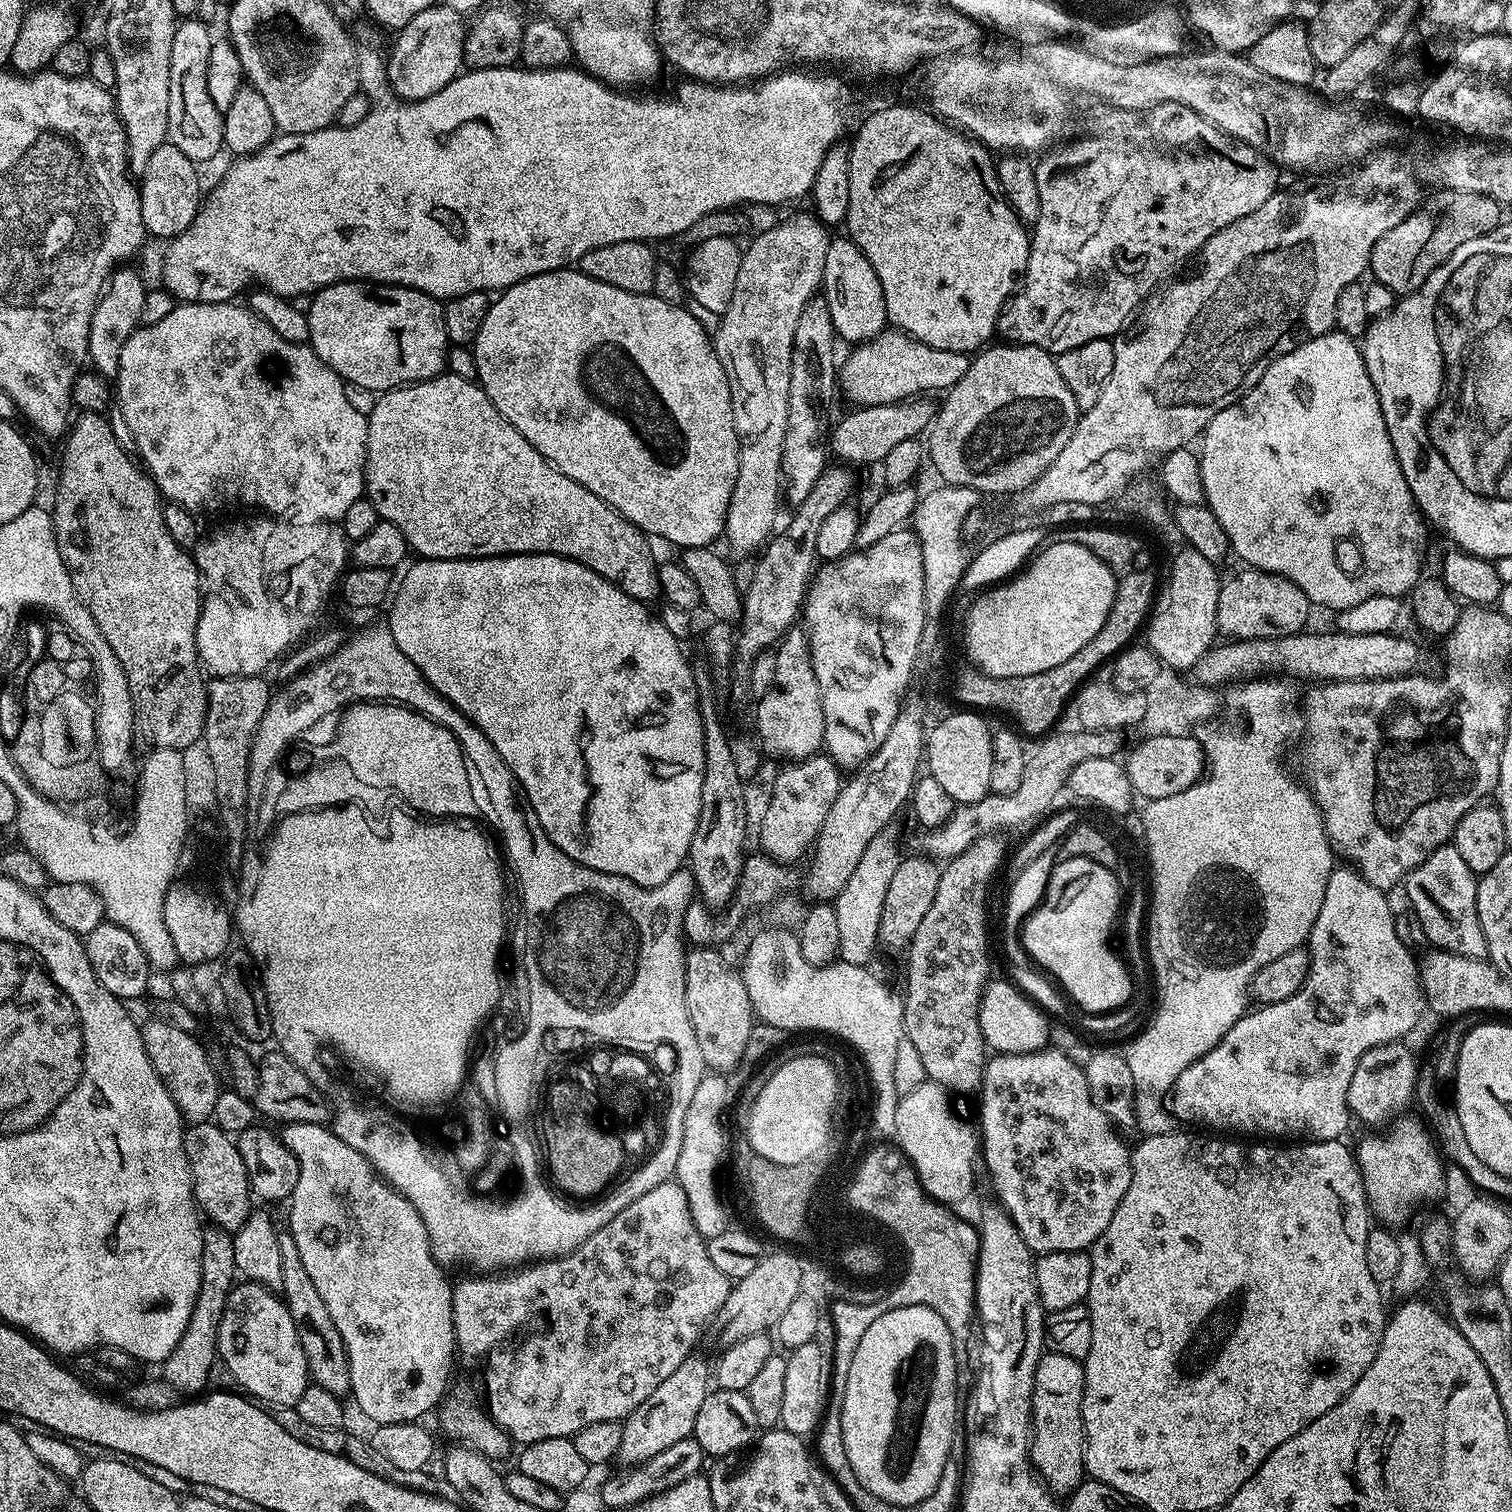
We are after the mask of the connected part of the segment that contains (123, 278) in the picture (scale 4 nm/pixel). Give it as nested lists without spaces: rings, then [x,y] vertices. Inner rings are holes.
[[[120,266],[108,277],[100,301],[96,304],[94,314],[90,318],[90,334],[88,335],[88,359],[97,373],[115,374],[118,370],[118,358],[122,354],[122,346],[126,346],[126,338],[141,327],[144,316],[144,304],[140,301],[140,291],[144,284],[132,266]]]

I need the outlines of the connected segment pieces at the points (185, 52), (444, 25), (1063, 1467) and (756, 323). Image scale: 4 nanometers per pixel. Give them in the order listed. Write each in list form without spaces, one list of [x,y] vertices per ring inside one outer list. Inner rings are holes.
[[[184,18],[177,23],[174,42],[170,46],[167,143],[178,146],[178,150],[193,162],[212,160],[224,148],[224,118],[210,102],[206,90],[206,62],[210,62],[213,43],[214,36],[207,25],[195,18]]]
[[[433,4],[416,14],[397,36],[386,58],[389,86],[401,101],[425,100],[455,80],[463,65],[465,19],[443,4]]]
[[[1045,1351],[1034,1374],[1032,1391],[1032,1466],[1057,1494],[1071,1494],[1085,1479],[1084,1470],[1084,1366],[1066,1354]]]
[[[815,215],[792,216],[765,232],[757,231],[743,249],[738,278],[734,278],[734,290],[730,302],[722,310],[724,316],[714,328],[716,353],[726,370],[730,382],[730,398],[734,414],[734,430],[738,438],[738,478],[734,482],[734,494],[726,514],[723,535],[736,552],[759,553],[773,535],[776,524],[776,507],[782,504],[782,446],[788,425],[790,406],[790,362],[794,346],[794,329],[798,318],[812,297],[821,291],[826,270],[826,250],[830,234]]]

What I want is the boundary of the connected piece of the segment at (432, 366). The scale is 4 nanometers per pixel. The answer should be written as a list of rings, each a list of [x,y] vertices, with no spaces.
[[[340,280],[337,284],[321,288],[312,296],[312,305],[306,315],[310,326],[310,334],[308,335],[310,347],[316,351],[318,358],[322,358],[322,362],[326,362],[326,366],[333,368],[349,385],[355,386],[357,384],[358,387],[372,392],[371,394],[390,392],[393,388],[403,388],[405,384],[416,384],[419,380],[432,380],[445,371],[448,363],[450,341],[444,329],[444,304],[434,299],[433,296],[427,296],[413,288],[402,288],[391,284],[373,286],[362,280]]]

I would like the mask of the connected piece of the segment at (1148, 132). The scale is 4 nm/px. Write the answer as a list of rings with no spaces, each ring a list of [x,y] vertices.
[[[1159,104],[1150,110],[1141,112],[1121,108],[1104,110],[1104,113],[1093,122],[1088,136],[1074,141],[1073,144],[1067,144],[1060,146],[1065,146],[1065,148],[1057,147],[1055,151],[1048,154],[1053,154],[1053,156],[1045,155],[1043,157],[1045,160],[1036,168],[1038,218],[1030,232],[1028,268],[1022,277],[1022,287],[1004,305],[996,323],[996,332],[1004,335],[1001,337],[1005,341],[1038,346],[1053,354],[1074,350],[1074,346],[1083,346],[1085,342],[1115,337],[1123,329],[1120,327],[1127,322],[1128,315],[1132,311],[1135,313],[1153,295],[1152,287],[1175,264],[1182,263],[1187,256],[1195,257],[1199,253],[1200,247],[1211,236],[1218,234],[1218,230],[1230,226],[1232,222],[1238,222],[1238,218],[1246,218],[1246,214],[1254,214],[1254,210],[1258,210],[1258,206],[1262,206],[1262,202],[1266,202],[1266,198],[1270,198],[1278,190],[1278,183],[1276,184],[1278,168],[1268,157],[1263,156],[1254,146],[1226,135],[1225,132],[1218,130],[1198,114],[1194,114],[1194,110],[1181,104]]]

